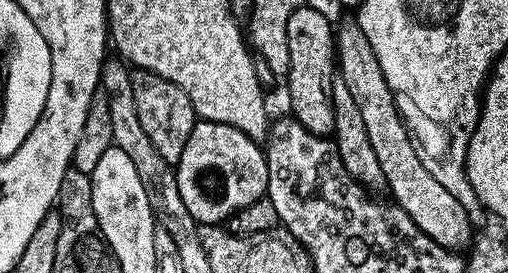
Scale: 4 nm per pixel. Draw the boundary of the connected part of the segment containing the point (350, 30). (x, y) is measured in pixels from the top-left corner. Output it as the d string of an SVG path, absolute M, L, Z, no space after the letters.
M343 21L336 30L336 70L344 84L348 84L348 89L360 108L369 143L376 152L380 168L383 169L388 190L394 193L393 201L401 210L408 212L410 219L428 237L436 240L436 244L447 246L449 250L469 247L472 242L472 225L468 215L456 198L440 185L427 168L424 168L420 156L417 155L414 141L398 114L394 94L364 32L357 21L345 22Z

